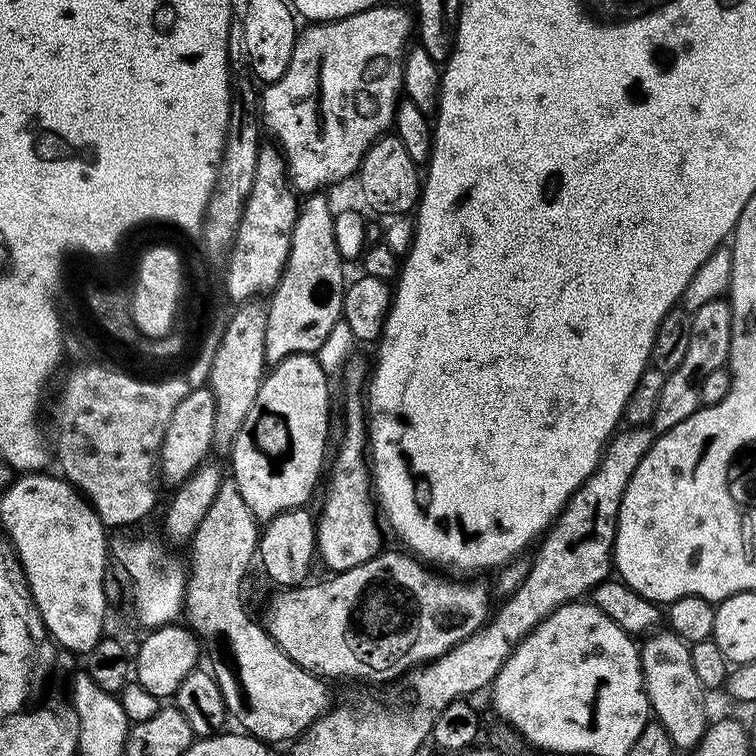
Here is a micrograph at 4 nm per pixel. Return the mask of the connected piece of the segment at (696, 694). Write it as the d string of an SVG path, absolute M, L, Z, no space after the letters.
M660 630L649 635L640 648L640 665L649 709L657 723L670 734L673 747L678 750L695 749L709 725L704 710L706 689L694 671L689 650L690 646L671 630Z

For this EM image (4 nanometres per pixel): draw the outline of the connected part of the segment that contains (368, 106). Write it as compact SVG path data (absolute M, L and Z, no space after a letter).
M377 3L374 8L367 8L353 16L347 16L341 20L330 20L327 22L312 22L307 25L308 29L301 31L294 42L294 54L290 54L290 66L285 67L282 78L278 78L273 84L267 85L260 92L260 118L262 128L265 133L273 136L278 145L283 158L284 167L288 170L288 182L293 189L300 194L316 194L327 184L336 184L339 180L348 180L357 175L360 171L360 163L366 154L366 150L374 141L380 139L393 127L396 119L396 105L402 99L404 90L404 79L402 70L404 69L404 54L410 47L410 41L414 36L414 16L411 11L404 8L395 8L392 4Z

